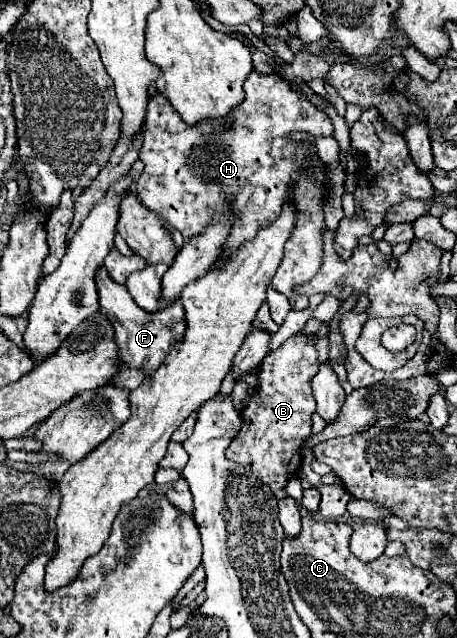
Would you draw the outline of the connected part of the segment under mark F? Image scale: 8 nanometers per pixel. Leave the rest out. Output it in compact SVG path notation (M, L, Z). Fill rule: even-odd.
M100 269L100 273L96 273L96 285L100 293L100 313L106 313L106 317L114 325L114 331L116 331L114 339L120 349L120 357L124 365L136 367L146 375L154 373L158 369L158 361L164 361L164 357L168 355L170 345L174 341L180 341L180 337L184 337L186 325L184 325L184 309L180 301L176 299L170 307L156 313L148 313L136 305L136 301L130 297L124 285L116 285L108 277L106 269Z

